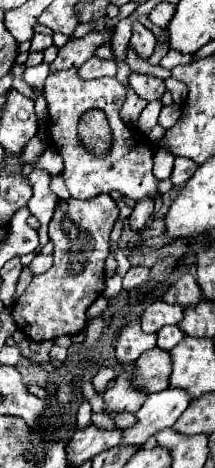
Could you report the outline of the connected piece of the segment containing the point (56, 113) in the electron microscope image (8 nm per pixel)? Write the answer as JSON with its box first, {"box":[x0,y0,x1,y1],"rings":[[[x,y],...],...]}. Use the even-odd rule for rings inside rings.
{"box":[44,68,160,202],"rings":[[[68,68],[62,72],[52,72],[46,78],[44,96],[48,102],[48,140],[54,146],[54,150],[64,158],[62,176],[66,180],[66,186],[72,198],[86,200],[112,190],[132,198],[134,202],[158,196],[160,180],[152,172],[154,146],[140,130],[126,126],[126,122],[120,118],[120,108],[126,98],[126,88],[116,78],[84,80],[78,76],[78,68]],[[88,108],[104,110],[114,134],[114,150],[110,150],[110,154],[104,158],[90,156],[90,152],[82,148],[76,136],[78,118]]]}

